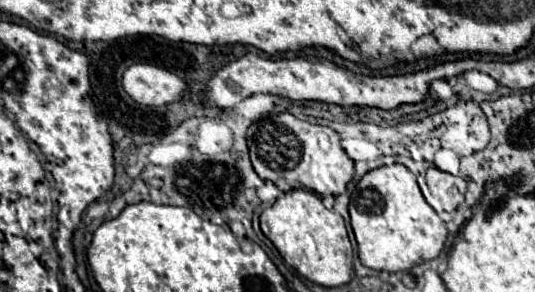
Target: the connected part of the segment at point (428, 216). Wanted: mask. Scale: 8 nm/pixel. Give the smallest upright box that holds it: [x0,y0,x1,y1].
[349,164,447,272]

